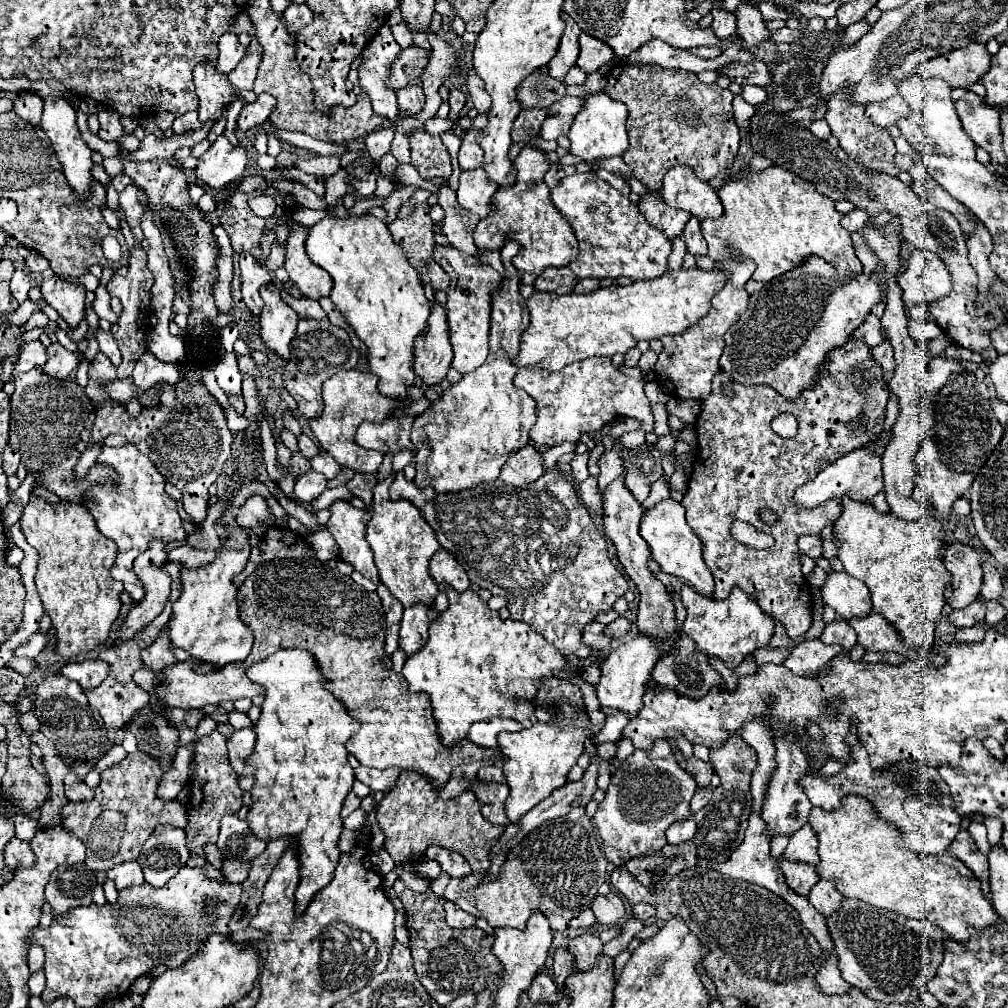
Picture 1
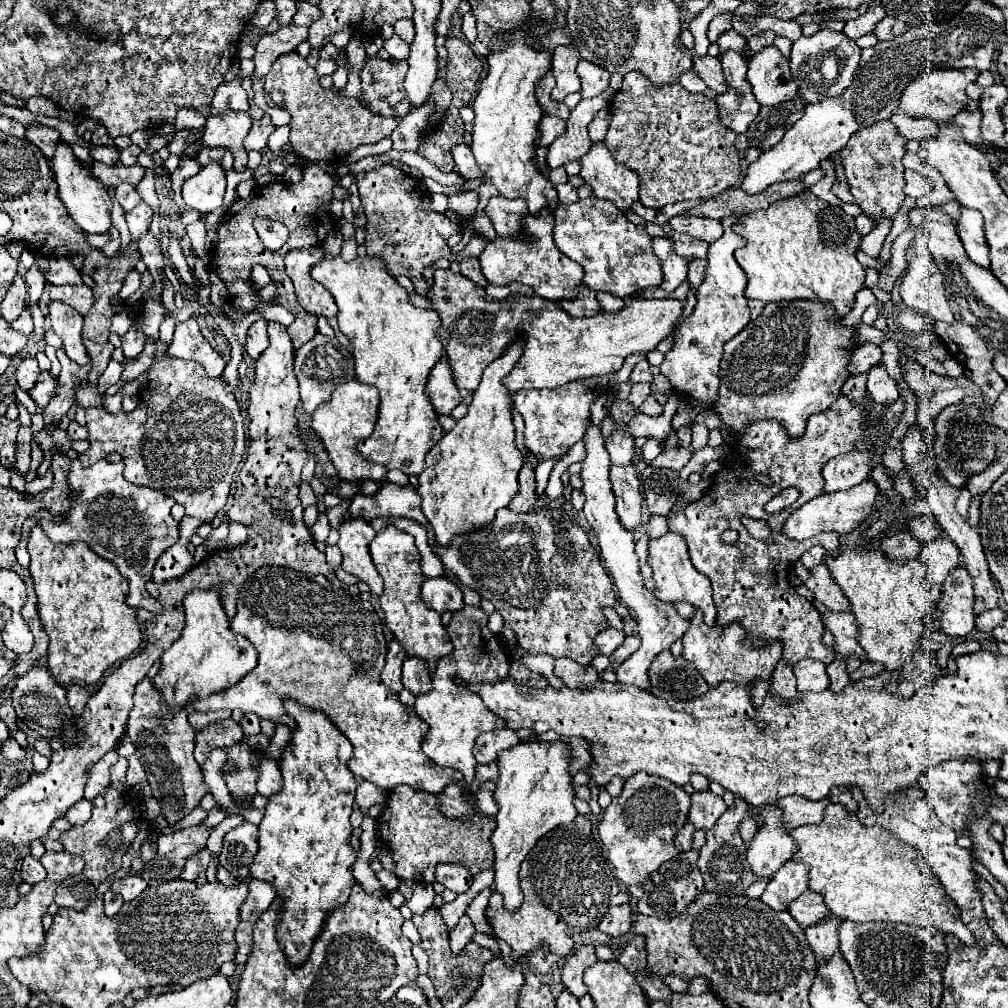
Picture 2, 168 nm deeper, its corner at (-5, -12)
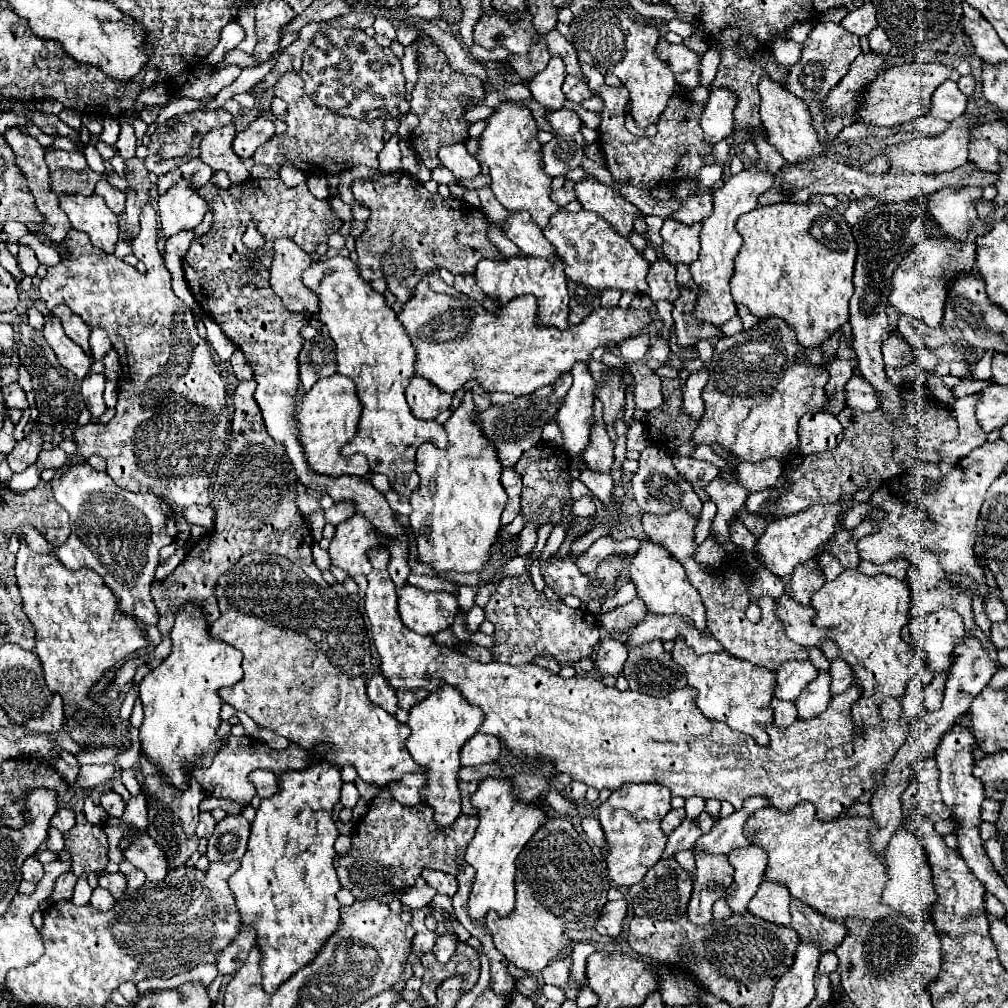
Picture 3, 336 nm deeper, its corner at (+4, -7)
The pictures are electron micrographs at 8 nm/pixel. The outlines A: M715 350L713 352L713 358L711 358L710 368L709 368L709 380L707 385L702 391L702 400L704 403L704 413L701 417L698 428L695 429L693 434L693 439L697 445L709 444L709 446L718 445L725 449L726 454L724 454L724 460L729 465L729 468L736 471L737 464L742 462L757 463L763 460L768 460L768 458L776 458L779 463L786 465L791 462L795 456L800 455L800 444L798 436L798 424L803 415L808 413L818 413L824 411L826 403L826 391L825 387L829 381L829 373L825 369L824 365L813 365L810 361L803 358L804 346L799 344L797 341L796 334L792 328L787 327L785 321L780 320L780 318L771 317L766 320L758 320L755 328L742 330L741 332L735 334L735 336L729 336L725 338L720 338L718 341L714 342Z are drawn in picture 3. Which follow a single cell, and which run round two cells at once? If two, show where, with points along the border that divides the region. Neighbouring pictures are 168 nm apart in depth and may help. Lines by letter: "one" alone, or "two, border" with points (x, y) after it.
A: one

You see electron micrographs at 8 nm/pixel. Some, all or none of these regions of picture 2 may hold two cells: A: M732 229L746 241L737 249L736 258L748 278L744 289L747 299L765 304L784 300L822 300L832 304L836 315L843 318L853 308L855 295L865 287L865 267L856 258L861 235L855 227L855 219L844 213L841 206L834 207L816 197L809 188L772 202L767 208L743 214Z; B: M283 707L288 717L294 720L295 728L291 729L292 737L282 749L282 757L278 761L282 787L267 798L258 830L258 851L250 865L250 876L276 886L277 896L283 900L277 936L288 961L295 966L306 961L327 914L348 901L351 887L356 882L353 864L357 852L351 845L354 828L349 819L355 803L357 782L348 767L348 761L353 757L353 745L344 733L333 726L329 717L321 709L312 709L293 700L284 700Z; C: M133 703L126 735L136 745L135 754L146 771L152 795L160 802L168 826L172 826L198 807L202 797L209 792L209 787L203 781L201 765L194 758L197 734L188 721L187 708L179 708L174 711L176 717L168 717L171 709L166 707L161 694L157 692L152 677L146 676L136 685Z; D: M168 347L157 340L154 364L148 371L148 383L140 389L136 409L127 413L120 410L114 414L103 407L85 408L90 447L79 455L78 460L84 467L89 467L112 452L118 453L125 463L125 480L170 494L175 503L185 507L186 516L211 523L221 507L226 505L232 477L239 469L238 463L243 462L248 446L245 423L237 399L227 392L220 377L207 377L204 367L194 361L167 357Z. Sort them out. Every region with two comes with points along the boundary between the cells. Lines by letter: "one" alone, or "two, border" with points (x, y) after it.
A: one
B: one
C: one
D: one

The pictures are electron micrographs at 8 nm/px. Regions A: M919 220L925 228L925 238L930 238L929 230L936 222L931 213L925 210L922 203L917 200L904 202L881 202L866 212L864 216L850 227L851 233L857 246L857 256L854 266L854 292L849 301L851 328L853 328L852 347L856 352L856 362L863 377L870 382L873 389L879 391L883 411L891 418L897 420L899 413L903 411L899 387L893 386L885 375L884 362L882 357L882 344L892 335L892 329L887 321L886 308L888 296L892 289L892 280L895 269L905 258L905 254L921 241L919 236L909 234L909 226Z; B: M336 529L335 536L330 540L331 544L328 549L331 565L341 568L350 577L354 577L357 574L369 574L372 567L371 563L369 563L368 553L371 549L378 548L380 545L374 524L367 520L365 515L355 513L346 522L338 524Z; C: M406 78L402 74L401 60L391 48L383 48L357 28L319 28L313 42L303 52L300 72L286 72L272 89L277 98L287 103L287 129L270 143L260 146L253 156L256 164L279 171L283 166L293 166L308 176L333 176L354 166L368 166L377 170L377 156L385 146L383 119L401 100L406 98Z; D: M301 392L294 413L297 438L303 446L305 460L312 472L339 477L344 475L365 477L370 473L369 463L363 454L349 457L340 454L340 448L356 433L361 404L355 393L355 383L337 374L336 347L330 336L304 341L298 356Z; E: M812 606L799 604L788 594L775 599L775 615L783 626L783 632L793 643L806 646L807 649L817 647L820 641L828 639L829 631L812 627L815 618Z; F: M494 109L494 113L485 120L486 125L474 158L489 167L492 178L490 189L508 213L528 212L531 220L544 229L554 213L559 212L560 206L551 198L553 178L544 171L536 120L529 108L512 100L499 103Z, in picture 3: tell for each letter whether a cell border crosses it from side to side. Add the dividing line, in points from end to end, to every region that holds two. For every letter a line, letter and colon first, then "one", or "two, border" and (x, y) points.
A: one
B: one
C: two, border (298, 72), (304, 93), (318, 105), (356, 119), (382, 119)
D: two, border (335, 373), (321, 377), (303, 391)
E: one
F: one

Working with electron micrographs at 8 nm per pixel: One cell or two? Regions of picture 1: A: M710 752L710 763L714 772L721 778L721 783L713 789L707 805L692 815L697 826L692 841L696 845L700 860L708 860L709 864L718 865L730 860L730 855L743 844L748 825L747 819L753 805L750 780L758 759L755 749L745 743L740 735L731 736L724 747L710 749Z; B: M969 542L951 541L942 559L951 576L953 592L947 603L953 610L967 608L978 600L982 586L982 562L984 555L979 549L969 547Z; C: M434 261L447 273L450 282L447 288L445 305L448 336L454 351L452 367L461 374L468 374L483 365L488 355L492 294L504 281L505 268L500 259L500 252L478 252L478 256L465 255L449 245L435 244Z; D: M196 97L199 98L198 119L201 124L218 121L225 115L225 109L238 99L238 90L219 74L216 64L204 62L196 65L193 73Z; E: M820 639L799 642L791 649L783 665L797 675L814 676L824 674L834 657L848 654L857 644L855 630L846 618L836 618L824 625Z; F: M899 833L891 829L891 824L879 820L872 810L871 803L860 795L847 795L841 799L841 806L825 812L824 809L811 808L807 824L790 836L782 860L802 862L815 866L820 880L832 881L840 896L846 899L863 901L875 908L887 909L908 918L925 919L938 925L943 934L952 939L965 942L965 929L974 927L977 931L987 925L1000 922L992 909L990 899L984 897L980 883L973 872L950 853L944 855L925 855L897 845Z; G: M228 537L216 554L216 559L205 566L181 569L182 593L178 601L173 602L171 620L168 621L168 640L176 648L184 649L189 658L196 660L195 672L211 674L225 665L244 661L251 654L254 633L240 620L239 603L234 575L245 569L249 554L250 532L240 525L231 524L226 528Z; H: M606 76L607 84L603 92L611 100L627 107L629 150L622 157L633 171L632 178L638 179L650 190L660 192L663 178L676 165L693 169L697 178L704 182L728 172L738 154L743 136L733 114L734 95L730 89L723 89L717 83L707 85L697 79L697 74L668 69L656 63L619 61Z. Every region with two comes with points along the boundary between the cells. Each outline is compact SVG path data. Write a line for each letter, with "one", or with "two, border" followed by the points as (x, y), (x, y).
A: one
B: one
C: two, border (477, 258), (481, 258), (503, 275)
D: one
E: two, border (819, 640), (825, 644), (838, 644), (841, 647), (842, 653)
F: two, border (807, 823), (817, 841), (819, 860), (816, 866)
G: one
H: one

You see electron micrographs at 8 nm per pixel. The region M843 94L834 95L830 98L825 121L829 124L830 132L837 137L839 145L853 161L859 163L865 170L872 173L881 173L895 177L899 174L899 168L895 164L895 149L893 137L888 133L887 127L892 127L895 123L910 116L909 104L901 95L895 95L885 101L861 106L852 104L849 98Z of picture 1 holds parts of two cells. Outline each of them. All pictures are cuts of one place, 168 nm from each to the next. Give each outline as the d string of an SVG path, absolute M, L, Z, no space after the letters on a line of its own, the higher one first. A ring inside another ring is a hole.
M843 94L834 95L830 98L827 113L825 113L825 121L829 124L830 132L837 137L839 145L853 161L859 163L865 170L872 173L881 173L895 177L899 174L899 168L895 164L895 149L893 137L888 133L887 129L877 127L872 121L869 121L865 115L866 106L852 104L849 98Z
M895 95L885 101L866 105L865 115L877 127L887 129L910 116L910 108L901 95Z

